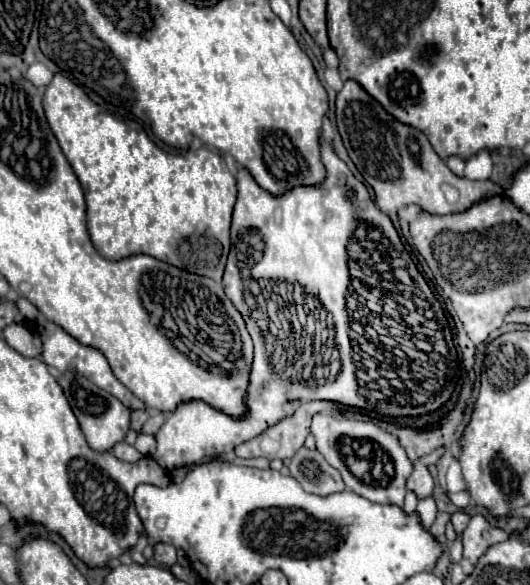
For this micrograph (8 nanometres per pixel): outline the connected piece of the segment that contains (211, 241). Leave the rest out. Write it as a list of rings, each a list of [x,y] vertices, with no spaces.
[[[56,73],[54,79],[50,81],[50,85],[44,91],[44,111],[46,111],[46,119],[48,125],[52,129],[52,133],[56,135],[66,159],[70,161],[82,189],[84,189],[84,199],[86,199],[86,225],[88,225],[88,233],[92,227],[92,243],[98,249],[100,255],[104,255],[106,259],[122,259],[128,255],[136,255],[136,253],[146,253],[150,257],[156,257],[160,261],[166,261],[174,267],[186,269],[190,273],[196,275],[204,275],[210,277],[214,281],[222,281],[222,273],[224,273],[224,265],[226,265],[226,257],[228,257],[228,249],[230,249],[230,219],[232,219],[232,207],[236,201],[236,179],[226,171],[226,163],[220,155],[216,155],[214,151],[200,147],[200,149],[188,149],[184,153],[166,153],[160,147],[156,147],[154,141],[150,141],[150,137],[144,133],[144,129],[138,131],[136,125],[126,123],[124,119],[116,119],[110,113],[102,111],[100,105],[96,105],[80,85],[72,83],[68,77]]]

